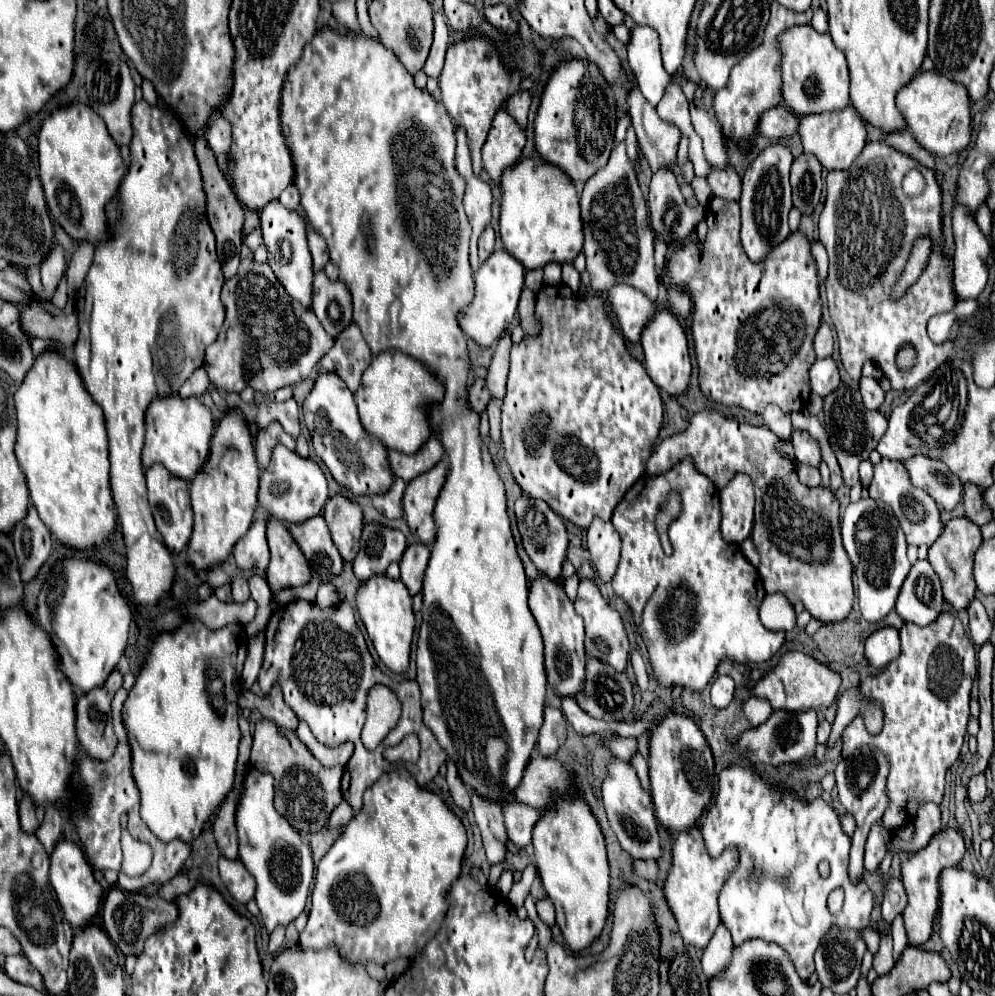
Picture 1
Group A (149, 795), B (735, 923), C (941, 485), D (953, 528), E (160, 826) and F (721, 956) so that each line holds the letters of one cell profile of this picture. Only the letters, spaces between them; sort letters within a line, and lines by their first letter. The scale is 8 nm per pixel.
A E
B
C
D
F

